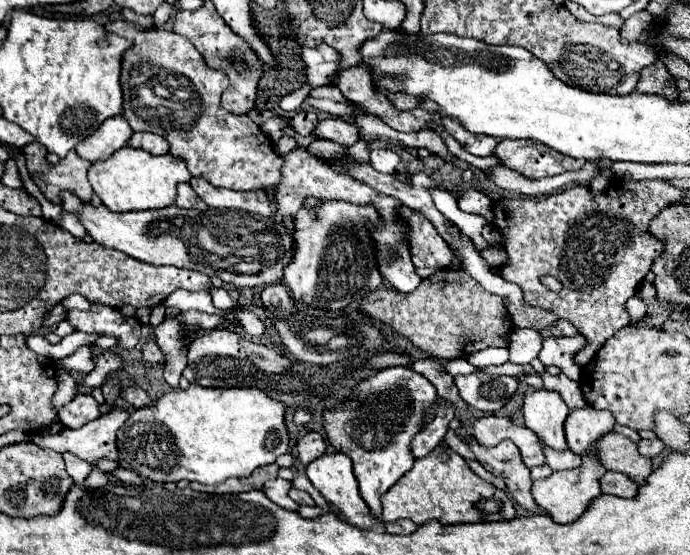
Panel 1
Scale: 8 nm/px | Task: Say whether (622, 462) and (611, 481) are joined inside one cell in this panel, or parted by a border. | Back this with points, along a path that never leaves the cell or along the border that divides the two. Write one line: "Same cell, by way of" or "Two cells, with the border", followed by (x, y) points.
Two cells, with the border (607, 471), (615, 470), (616, 472), (622, 472), (622, 474), (625, 474), (639, 485)

